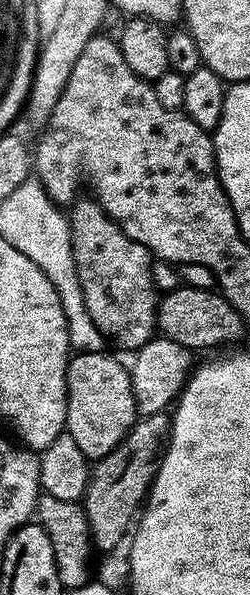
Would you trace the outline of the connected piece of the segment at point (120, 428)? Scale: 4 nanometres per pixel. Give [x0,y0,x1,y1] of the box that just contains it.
[65,351,138,459]

